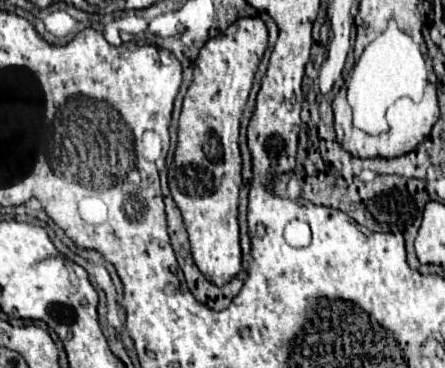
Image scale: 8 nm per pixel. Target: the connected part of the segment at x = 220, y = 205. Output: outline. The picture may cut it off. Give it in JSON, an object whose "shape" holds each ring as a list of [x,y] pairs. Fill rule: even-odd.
{"shape":[[[239,18],[223,34],[207,40],[199,50],[193,70],[193,84],[185,94],[183,112],[179,118],[179,142],[169,170],[169,188],[177,208],[183,214],[183,222],[191,242],[191,254],[209,282],[225,286],[241,272],[241,244],[239,244],[239,188],[241,180],[241,150],[239,150],[239,124],[245,110],[245,102],[253,84],[253,76],[267,50],[267,26],[261,18]]]}

